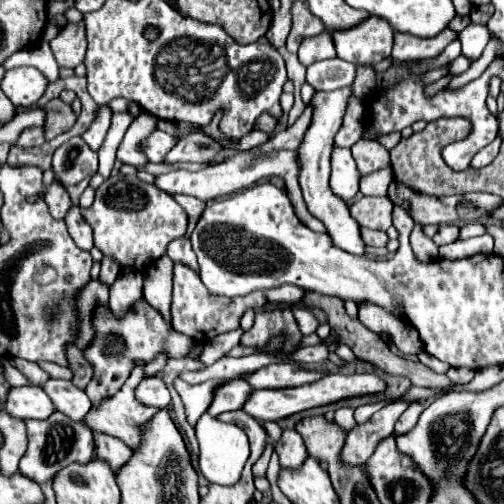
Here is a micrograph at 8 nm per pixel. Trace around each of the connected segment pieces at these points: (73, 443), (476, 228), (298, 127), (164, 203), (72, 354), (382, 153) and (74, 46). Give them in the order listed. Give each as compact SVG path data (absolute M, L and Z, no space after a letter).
M55 412L51 420L27 420L27 436L29 436L29 446L25 456L19 462L19 470L35 480L37 484L43 484L51 480L61 468L77 462L85 464L91 460L93 454L93 434L85 424L75 424L73 420L67 420L61 412Z
M475 222L475 224L465 224L463 226L463 230L461 230L461 234L459 234L459 238L471 238L471 236L481 236L481 234L485 234L487 230L485 230L485 224L481 224L481 222Z
M309 104L293 126L289 126L283 132L277 132L265 144L261 144L261 146L257 146L253 150L255 152L271 152L271 150L283 150L283 148L295 150L295 146L301 146L301 142L303 142L303 136L307 132L309 124L311 124L311 116L313 116L313 106Z
M109 176L95 192L95 202L89 208L81 208L85 222L95 232L95 248L103 252L103 256L113 258L123 270L137 270L145 272L155 260L167 254L167 246L171 240L181 238L187 230L187 214L185 210L173 200L171 194L159 190L157 186L141 182L137 176Z
M71 346L67 350L67 358L69 358L69 366L73 370L73 384L77 388L85 390L85 386L93 378L93 366L87 362L87 358L83 356L83 352L77 350L77 346Z
M359 140L353 148L353 158L357 162L359 172L371 174L375 170L387 168L389 166L389 152L379 144L379 142L371 142L371 140Z
M83 20L77 24L67 24L51 42L53 56L59 66L75 68L83 62L87 52L87 38L85 38L85 24Z

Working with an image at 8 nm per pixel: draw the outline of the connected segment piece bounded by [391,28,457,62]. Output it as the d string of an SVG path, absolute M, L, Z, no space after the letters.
M445 28L439 32L439 36L433 38L417 38L411 34L395 32L395 46L393 46L393 60L405 62L405 60L419 60L419 58L435 58L439 56L449 42L457 38L455 32Z

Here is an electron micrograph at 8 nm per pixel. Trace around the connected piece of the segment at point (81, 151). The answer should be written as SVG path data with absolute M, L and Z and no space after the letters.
M79 136L61 144L53 154L55 180L69 188L83 178L91 178L97 172L97 152L93 152Z

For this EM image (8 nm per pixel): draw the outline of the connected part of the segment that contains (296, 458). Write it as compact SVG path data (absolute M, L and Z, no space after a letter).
M283 430L281 438L273 444L273 448L283 468L297 468L307 458L307 450L303 448L303 438L295 430Z

